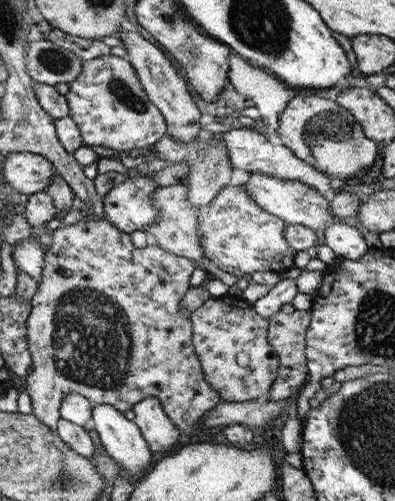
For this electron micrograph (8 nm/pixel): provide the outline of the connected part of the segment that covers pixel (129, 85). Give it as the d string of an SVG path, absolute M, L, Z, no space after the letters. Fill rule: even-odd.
M112 53L101 55L100 58L84 62L81 74L71 81L66 94L69 116L75 121L81 131L84 145L100 145L118 151L132 151L133 154L144 152L166 135L164 114L149 100L144 86L141 84L133 63L125 61Z

